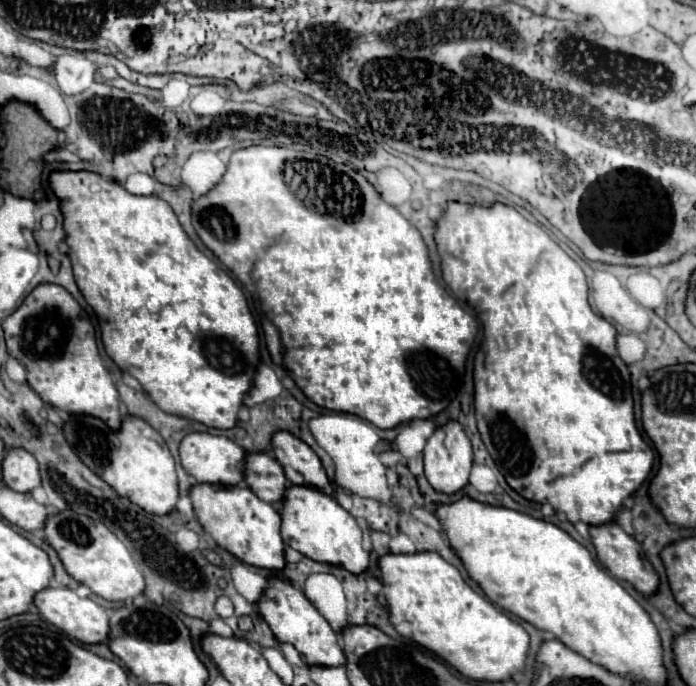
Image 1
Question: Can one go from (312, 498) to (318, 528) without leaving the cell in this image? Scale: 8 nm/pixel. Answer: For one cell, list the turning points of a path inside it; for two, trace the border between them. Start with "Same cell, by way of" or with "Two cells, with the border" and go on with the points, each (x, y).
Same cell, by way of (311, 513)

